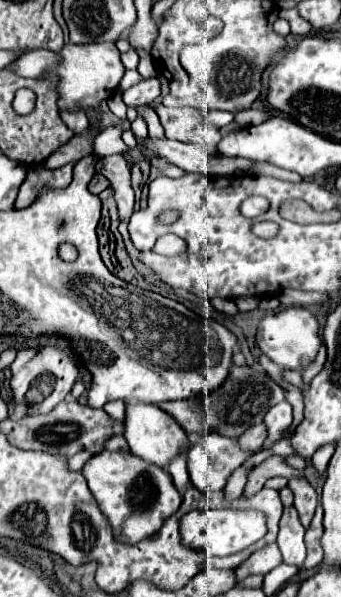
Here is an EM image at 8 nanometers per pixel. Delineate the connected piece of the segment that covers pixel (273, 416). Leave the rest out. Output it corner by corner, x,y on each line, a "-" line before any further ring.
282,401
278,405
274,405
266,417
264,417
266,425
268,425
268,439
264,443
266,449
270,449
278,439
280,439
280,433
292,423
292,405
288,401

